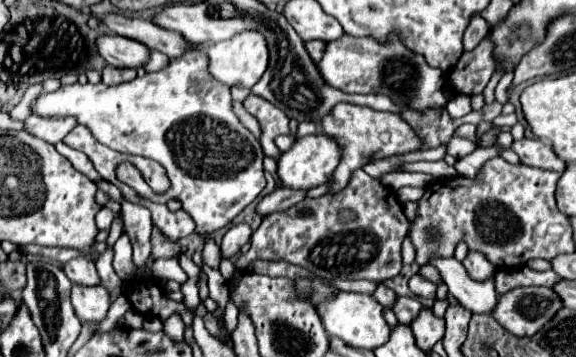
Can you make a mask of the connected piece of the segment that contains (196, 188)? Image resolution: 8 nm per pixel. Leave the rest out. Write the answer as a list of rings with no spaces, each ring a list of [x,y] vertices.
[[[191,51],[173,59],[169,67],[129,83],[113,87],[103,83],[61,85],[59,91],[41,95],[33,105],[33,113],[41,117],[77,115],[77,121],[87,125],[99,143],[119,153],[143,155],[161,163],[171,181],[171,187],[163,195],[157,195],[131,163],[123,163],[117,169],[117,175],[129,187],[139,191],[141,197],[155,203],[167,203],[169,199],[181,201],[183,209],[197,223],[195,231],[205,238],[203,264],[218,269],[220,247],[207,236],[211,231],[225,227],[263,191],[265,155],[261,143],[233,113],[231,89],[217,83],[207,73],[207,63],[205,51]]]

